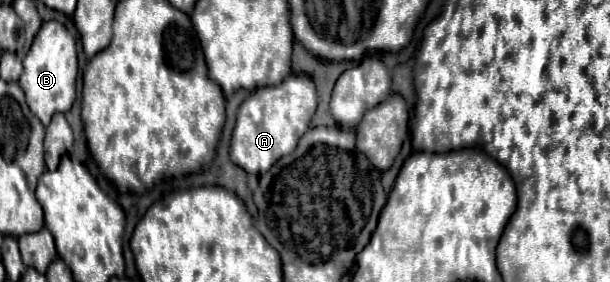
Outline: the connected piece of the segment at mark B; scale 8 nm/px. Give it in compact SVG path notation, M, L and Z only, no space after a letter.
M46 21L46 23L42 23L38 35L34 37L34 43L32 43L30 51L26 53L22 65L24 65L24 73L20 75L18 85L22 87L22 91L26 95L26 103L28 103L30 111L46 127L54 113L68 113L76 99L76 91L74 91L74 83L76 83L76 75L78 75L76 41L62 23Z

